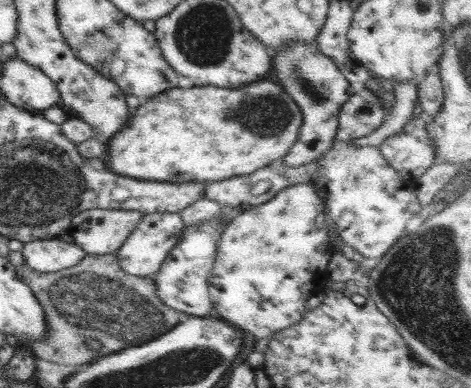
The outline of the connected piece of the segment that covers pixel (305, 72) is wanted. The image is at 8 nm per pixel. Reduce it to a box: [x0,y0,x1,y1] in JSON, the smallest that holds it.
[271,41,353,167]

